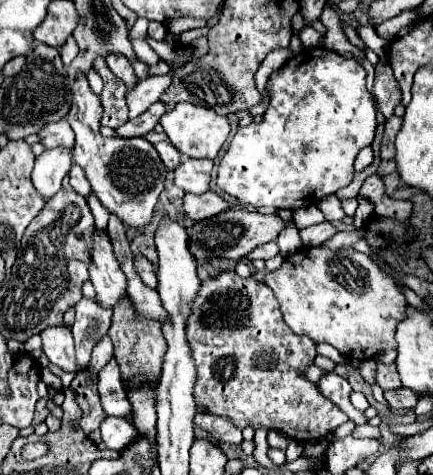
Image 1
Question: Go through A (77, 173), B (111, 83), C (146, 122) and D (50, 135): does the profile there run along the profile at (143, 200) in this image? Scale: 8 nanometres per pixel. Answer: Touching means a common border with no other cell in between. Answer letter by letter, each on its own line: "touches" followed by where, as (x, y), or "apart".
A: touches (84, 174)
B: touches (101, 110)
C: touches (129, 137)
D: touches (73, 131)

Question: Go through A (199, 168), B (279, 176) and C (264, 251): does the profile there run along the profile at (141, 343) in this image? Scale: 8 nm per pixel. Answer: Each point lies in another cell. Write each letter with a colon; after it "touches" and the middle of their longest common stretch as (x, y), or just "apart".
A: apart
B: apart
C: apart

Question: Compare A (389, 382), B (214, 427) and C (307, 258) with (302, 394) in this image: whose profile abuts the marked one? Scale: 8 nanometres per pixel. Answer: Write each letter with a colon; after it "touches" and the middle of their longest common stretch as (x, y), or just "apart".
A: apart
B: touches (225, 417)
C: touches (283, 318)

